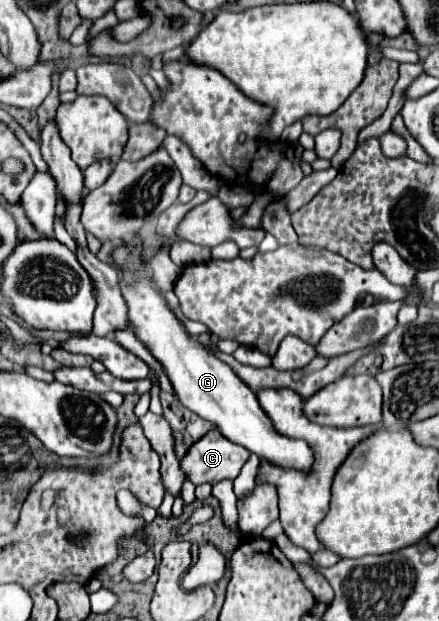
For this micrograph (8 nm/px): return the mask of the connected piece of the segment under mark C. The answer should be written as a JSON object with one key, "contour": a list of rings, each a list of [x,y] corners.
{"contour":[[[217,429],[195,441],[179,459],[179,465],[193,485],[215,485],[223,479],[235,479],[249,451],[225,439]]]}

